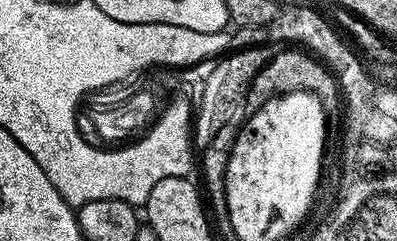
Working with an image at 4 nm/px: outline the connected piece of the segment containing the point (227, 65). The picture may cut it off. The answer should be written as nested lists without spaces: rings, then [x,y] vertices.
[[[261,44],[259,47],[247,47],[229,52],[210,67],[213,68],[204,81],[202,97],[200,101],[197,100],[193,118],[193,138],[199,144],[206,143],[202,153],[202,169],[207,181],[204,189],[214,215],[216,213],[222,217],[227,214],[225,169],[228,167],[232,144],[248,117],[248,95],[254,76],[277,52],[273,44]]]

